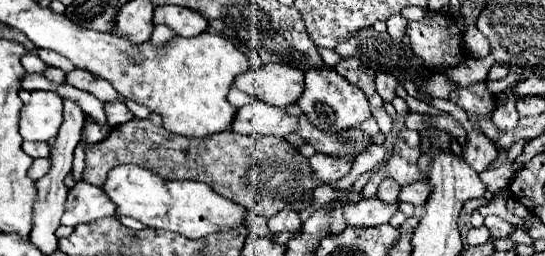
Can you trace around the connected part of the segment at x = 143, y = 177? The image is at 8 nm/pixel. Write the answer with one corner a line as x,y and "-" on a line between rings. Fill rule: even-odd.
119,165
107,175
103,191
117,205
117,215
129,215
147,227
179,233
187,239
203,239
211,233
231,231
247,225
249,211
229,199
223,199
199,181
167,181
139,165

